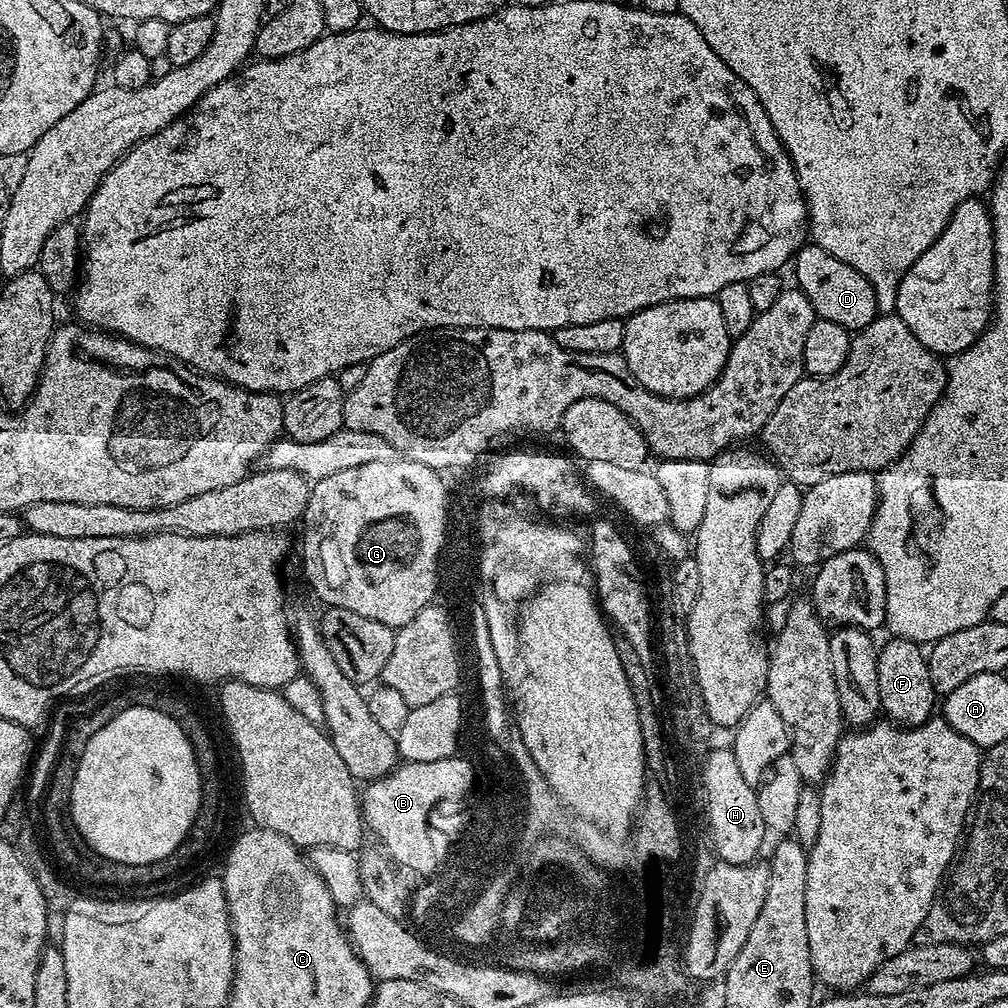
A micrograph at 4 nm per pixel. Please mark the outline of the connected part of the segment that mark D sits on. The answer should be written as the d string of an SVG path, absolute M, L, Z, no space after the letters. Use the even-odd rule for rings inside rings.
M814 242L805 243L804 247L796 253L794 265L796 264L795 287L810 298L810 306L814 306L817 317L826 322L838 322L849 332L855 334L861 332L870 322L877 318L876 295L872 284L865 276L858 274L854 266L834 258L826 250L822 250Z

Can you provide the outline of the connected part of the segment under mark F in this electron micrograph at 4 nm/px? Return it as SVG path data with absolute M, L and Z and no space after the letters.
M888 638L885 644L879 645L876 661L878 662L878 698L880 699L880 711L891 723L905 728L917 728L933 719L938 708L938 693L934 690L934 682L930 682L930 670L925 649L912 640L898 640Z

